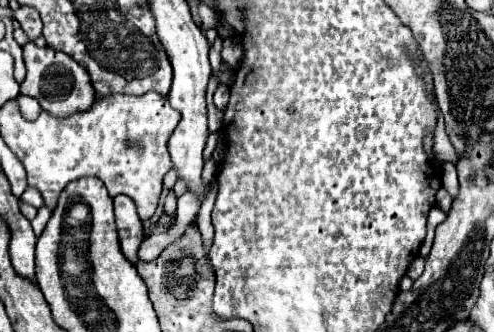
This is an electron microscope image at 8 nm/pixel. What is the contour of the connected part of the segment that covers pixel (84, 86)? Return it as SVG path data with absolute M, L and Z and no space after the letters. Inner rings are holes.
M29 41L23 46L23 58L27 66L27 78L21 84L21 94L39 100L45 112L51 112L55 118L67 118L77 114L79 110L89 110L97 100L95 88L91 88L91 78L83 66L79 66L71 56L51 50L39 48L35 42Z

